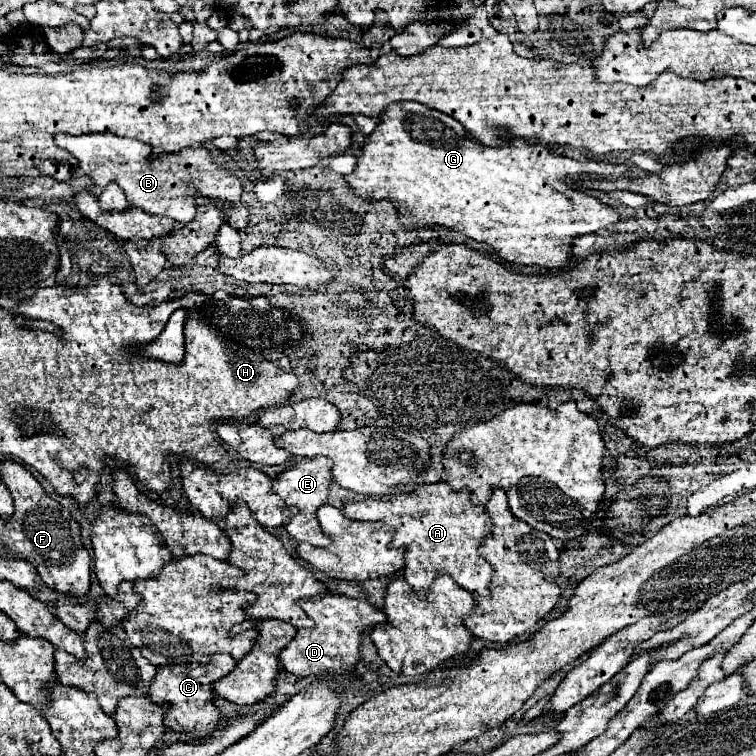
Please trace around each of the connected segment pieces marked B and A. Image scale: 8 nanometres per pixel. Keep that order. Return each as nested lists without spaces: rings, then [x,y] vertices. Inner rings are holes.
[[[93,133],[93,135],[55,135],[57,147],[69,151],[77,161],[85,175],[91,177],[93,185],[103,189],[111,181],[117,181],[125,191],[129,205],[141,207],[149,215],[171,217],[179,223],[189,223],[195,215],[195,195],[187,195],[185,191],[201,193],[207,199],[217,199],[221,203],[229,203],[227,221],[235,229],[243,229],[247,225],[249,211],[241,205],[241,181],[225,167],[215,167],[209,159],[209,151],[205,149],[185,149],[179,155],[161,155],[151,159],[151,147],[127,137],[117,137],[109,133]]]
[[[445,481],[439,483],[431,483],[431,485],[421,485],[415,491],[409,493],[397,493],[397,495],[389,495],[389,499],[363,499],[363,501],[349,501],[343,505],[343,515],[355,521],[371,521],[371,523],[383,523],[383,525],[391,525],[395,535],[393,535],[393,545],[405,549],[405,569],[403,569],[403,577],[405,581],[415,589],[417,595],[421,595],[421,599],[425,599],[427,595],[427,587],[431,585],[431,581],[439,575],[451,575],[463,589],[467,589],[469,593],[477,593],[477,595],[489,595],[489,581],[491,581],[491,565],[479,557],[477,549],[485,537],[485,533],[489,531],[487,527],[487,513],[481,511],[477,505],[471,503],[469,493],[467,491],[453,491]]]

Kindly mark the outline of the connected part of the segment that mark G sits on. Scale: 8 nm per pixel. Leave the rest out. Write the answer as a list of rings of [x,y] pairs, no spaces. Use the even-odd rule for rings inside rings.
[[[401,101],[401,103],[391,103],[383,115],[379,117],[379,123],[375,127],[375,131],[371,133],[369,141],[363,145],[361,149],[361,155],[357,157],[357,165],[353,169],[353,173],[345,175],[345,181],[349,183],[349,187],[353,187],[355,195],[361,197],[363,201],[391,201],[397,209],[399,209],[399,221],[401,225],[409,227],[409,229],[419,229],[421,225],[423,227],[431,227],[431,225],[441,225],[441,227],[447,227],[447,229],[453,229],[453,231],[459,231],[463,235],[467,235],[469,239],[473,241],[479,241],[479,243],[487,243],[503,261],[509,261],[509,263],[519,263],[519,265],[539,265],[539,267],[547,267],[547,269],[561,269],[561,267],[567,267],[569,263],[569,247],[571,247],[571,241],[573,237],[577,235],[583,235],[583,233],[595,233],[599,231],[601,227],[607,227],[611,223],[617,223],[619,221],[619,213],[609,207],[609,205],[603,205],[597,197],[589,197],[585,195],[583,191],[575,189],[573,187],[573,181],[577,181],[577,177],[583,177],[583,175],[597,175],[597,177],[621,177],[621,175],[629,175],[629,169],[623,167],[623,165],[611,165],[611,163],[605,163],[605,161],[575,161],[575,159],[569,159],[569,157],[563,157],[563,155],[557,155],[553,153],[551,149],[547,147],[541,147],[539,143],[531,145],[529,141],[521,141],[521,139],[511,139],[511,141],[505,141],[501,147],[485,147],[481,143],[477,143],[473,137],[467,135],[467,131],[461,127],[461,123],[457,123],[453,117],[441,113],[441,111],[435,111],[435,109],[429,109],[421,103],[415,103],[415,101]]]

